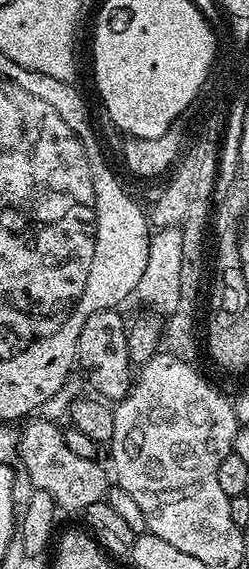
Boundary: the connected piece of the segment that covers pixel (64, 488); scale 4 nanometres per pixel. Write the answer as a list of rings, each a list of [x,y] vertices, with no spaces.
[[[31,419],[24,425],[27,426],[18,430],[17,461],[23,469],[27,468],[27,477],[34,488],[49,491],[60,510],[86,511],[89,503],[106,498],[109,488],[108,470],[103,470],[98,460],[82,458],[72,452],[64,437],[64,430],[56,422]]]

